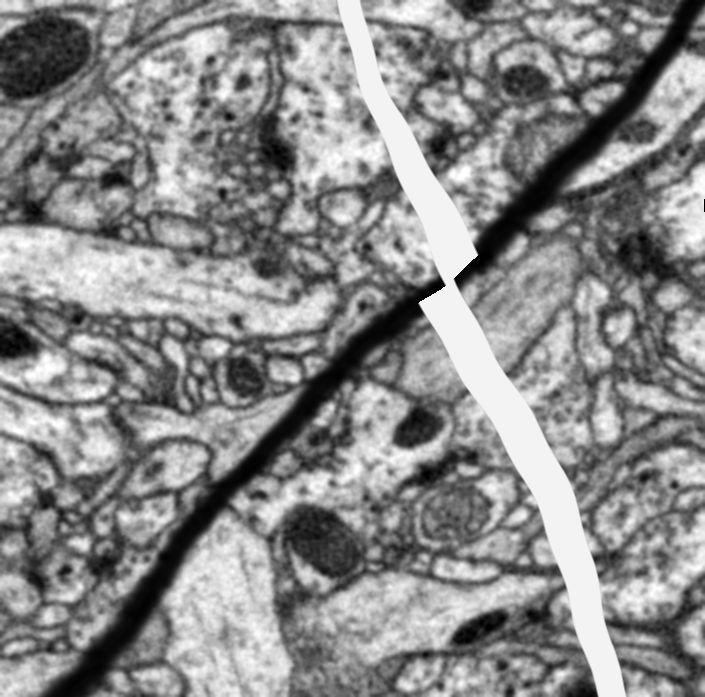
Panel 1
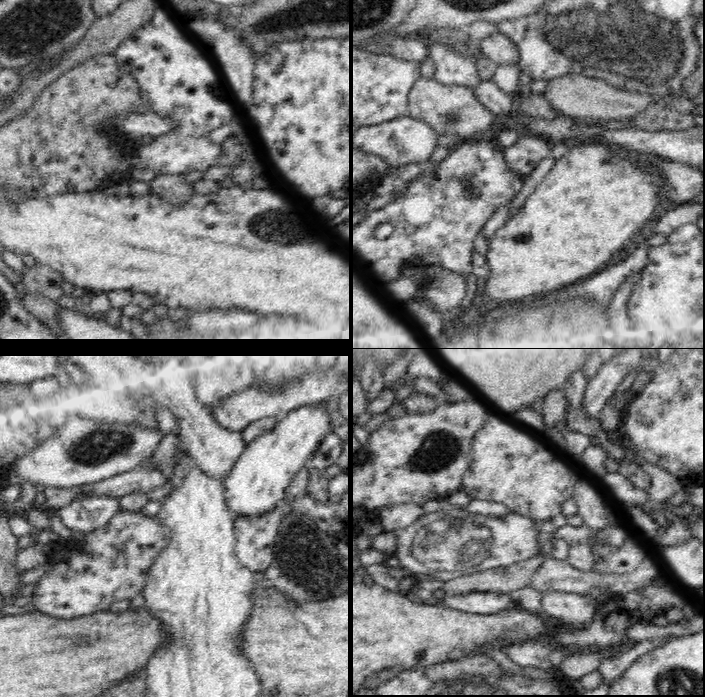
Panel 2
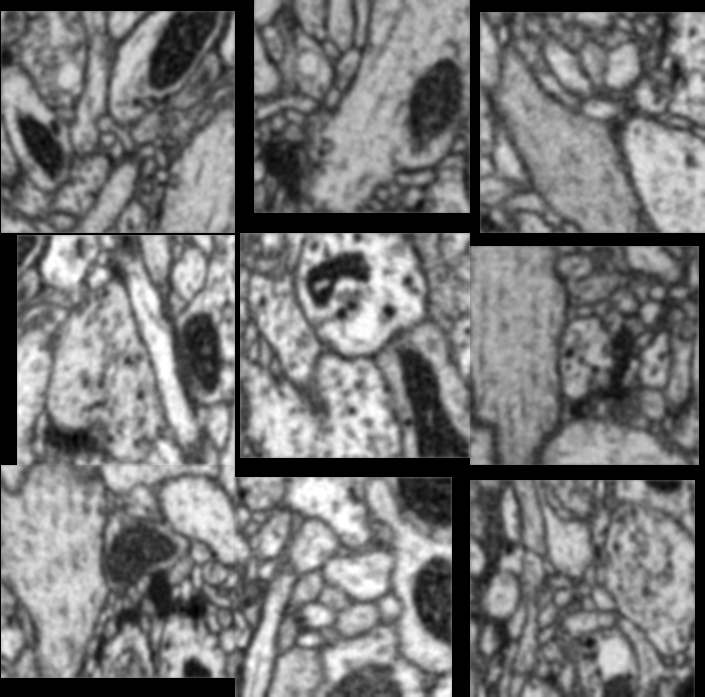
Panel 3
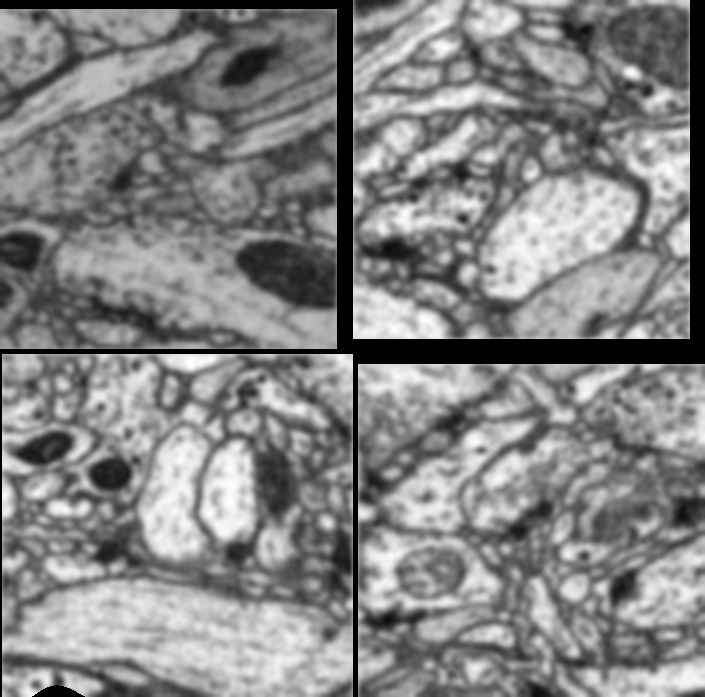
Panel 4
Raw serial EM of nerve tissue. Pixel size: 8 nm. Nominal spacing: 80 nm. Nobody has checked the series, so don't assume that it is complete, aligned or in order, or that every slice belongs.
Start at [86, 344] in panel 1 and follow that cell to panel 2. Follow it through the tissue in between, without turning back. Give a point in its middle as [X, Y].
[217, 452]

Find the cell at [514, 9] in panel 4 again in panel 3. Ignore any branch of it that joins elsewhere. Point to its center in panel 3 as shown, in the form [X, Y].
[362, 575]

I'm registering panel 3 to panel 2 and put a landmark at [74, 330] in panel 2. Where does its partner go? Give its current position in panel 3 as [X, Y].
[135, 151]

